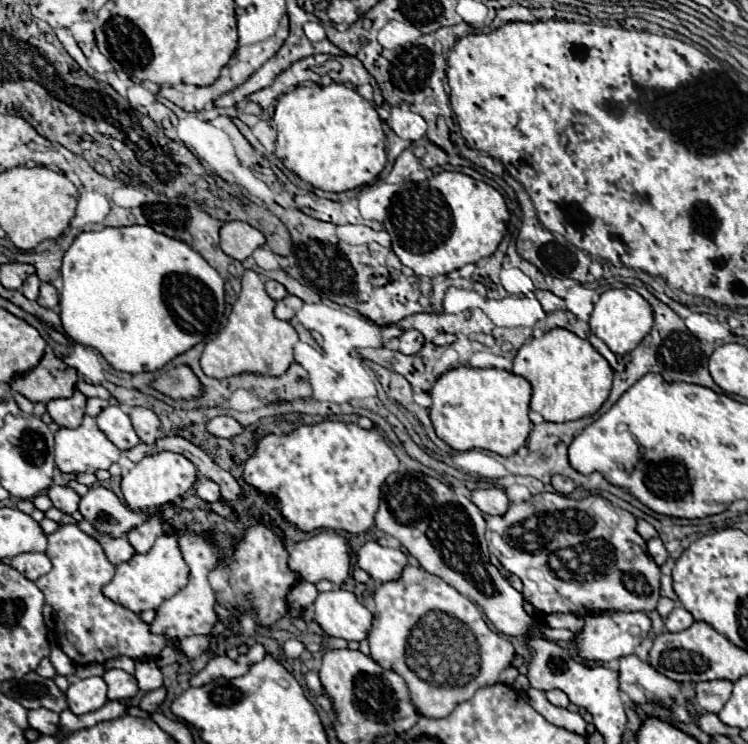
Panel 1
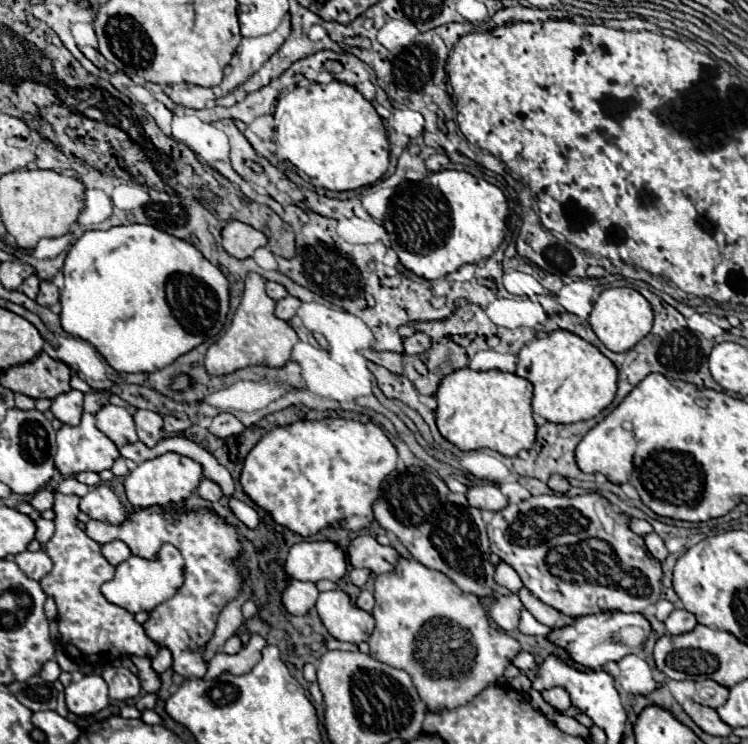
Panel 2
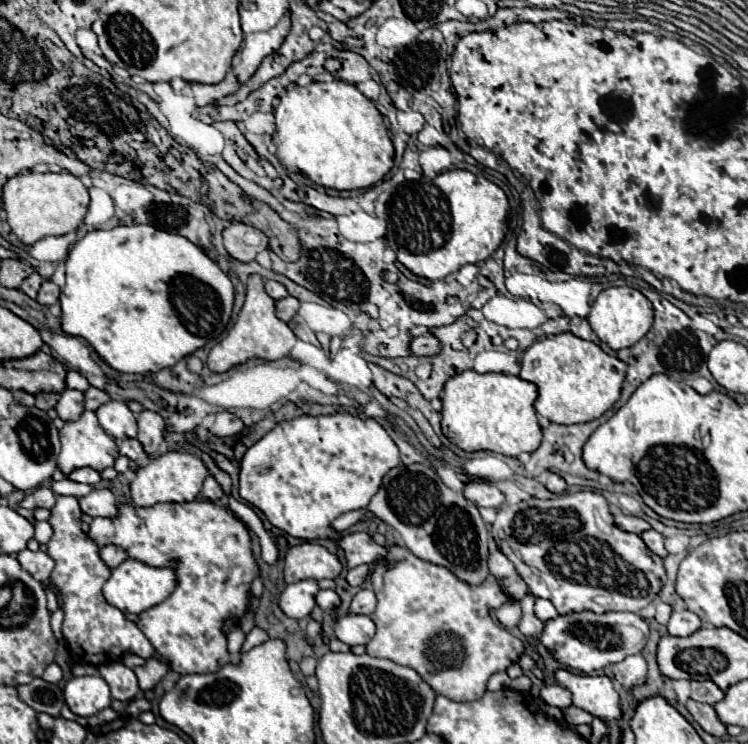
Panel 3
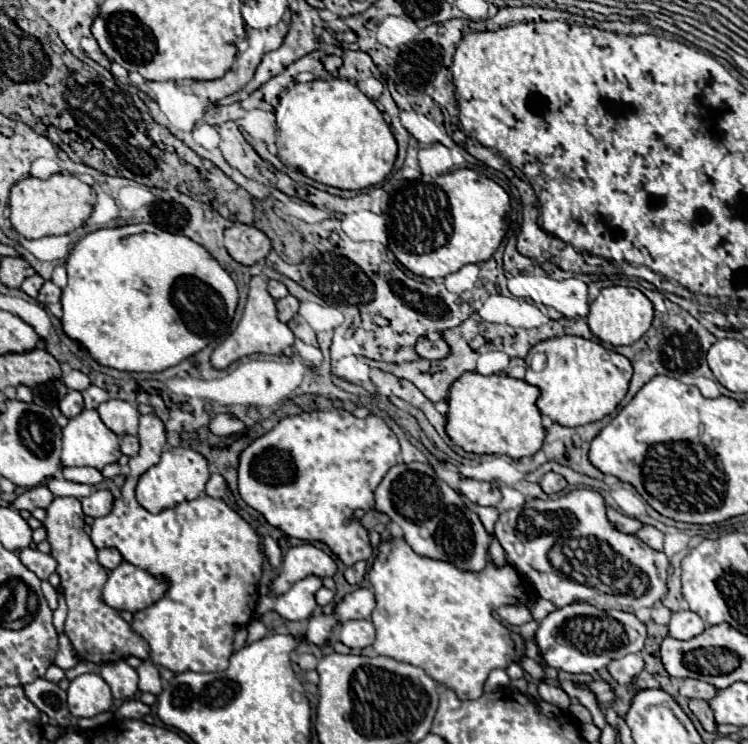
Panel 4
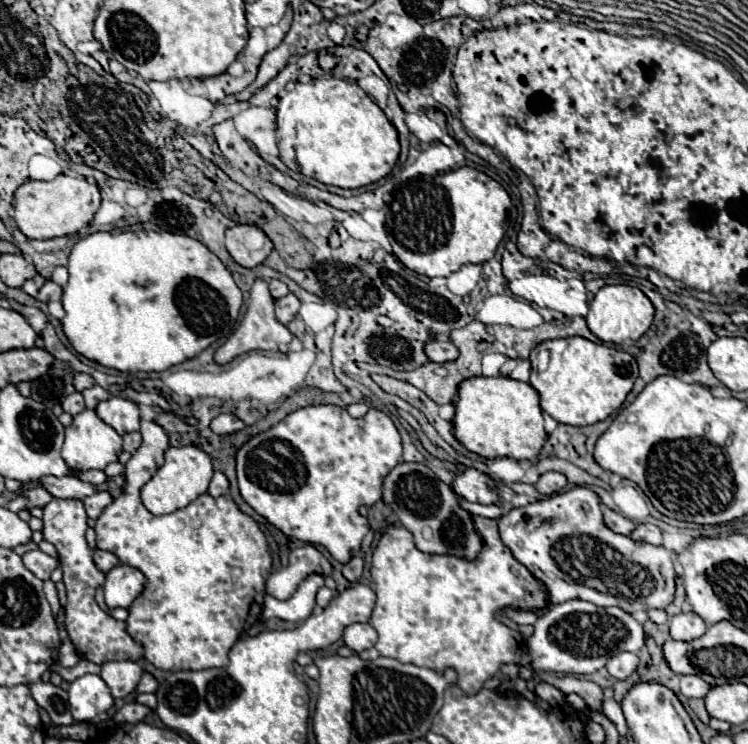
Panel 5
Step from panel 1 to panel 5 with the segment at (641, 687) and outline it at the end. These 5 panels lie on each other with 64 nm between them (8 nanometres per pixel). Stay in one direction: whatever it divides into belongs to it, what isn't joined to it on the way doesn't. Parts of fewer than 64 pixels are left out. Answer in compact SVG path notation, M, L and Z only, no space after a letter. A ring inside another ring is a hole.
M620 652L620 656L612 656L612 660L608 660L606 670L618 678L618 680L626 680L638 666L638 654L634 652Z

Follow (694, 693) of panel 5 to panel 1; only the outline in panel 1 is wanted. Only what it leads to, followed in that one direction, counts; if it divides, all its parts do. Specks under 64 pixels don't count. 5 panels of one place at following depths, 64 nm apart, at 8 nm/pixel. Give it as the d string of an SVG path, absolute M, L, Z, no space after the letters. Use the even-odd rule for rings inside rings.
M712 680L712 682L700 682L696 684L696 696L694 702L706 710L718 714L720 708L728 702L732 694L732 684L728 680Z

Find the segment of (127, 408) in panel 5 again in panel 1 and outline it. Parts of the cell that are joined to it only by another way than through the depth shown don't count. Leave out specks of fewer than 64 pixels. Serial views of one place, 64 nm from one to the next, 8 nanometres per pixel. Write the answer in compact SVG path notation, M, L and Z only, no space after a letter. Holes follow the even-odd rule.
M108 406L100 416L96 416L98 428L108 436L112 444L116 444L120 450L128 450L140 442L136 436L130 416L120 406Z

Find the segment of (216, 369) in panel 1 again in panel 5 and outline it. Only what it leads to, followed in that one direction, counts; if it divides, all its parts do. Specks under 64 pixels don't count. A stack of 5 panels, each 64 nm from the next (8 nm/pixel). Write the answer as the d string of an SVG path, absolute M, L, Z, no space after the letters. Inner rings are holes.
M256 280L252 284L252 292L250 292L250 302L248 302L248 310L244 314L244 320L240 322L240 326L234 330L234 334L226 340L226 344L222 344L216 354L214 360L218 364L226 364L232 358L250 352L250 350L278 350L280 344L288 344L294 336L290 334L290 330L286 326L282 326L276 318L274 318L274 298L268 292L268 282L266 280Z

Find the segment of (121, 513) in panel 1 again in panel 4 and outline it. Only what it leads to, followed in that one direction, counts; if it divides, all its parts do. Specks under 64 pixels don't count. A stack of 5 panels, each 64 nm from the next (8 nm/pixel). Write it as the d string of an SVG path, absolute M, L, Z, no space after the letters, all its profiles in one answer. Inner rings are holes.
M96 490L92 496L88 498L82 498L82 508L84 508L84 514L86 516L92 516L92 518L100 518L100 516L106 516L112 508L112 494L110 490Z

